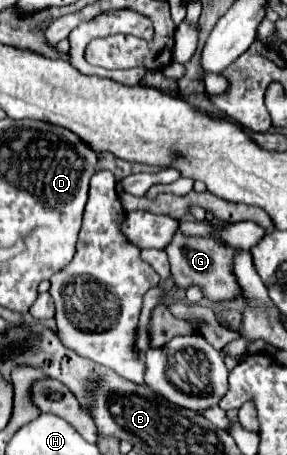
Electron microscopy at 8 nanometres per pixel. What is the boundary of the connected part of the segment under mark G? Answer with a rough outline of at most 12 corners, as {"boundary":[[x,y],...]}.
{"boundary":[[176,230],[168,254],[178,288],[240,296],[234,248]]}

